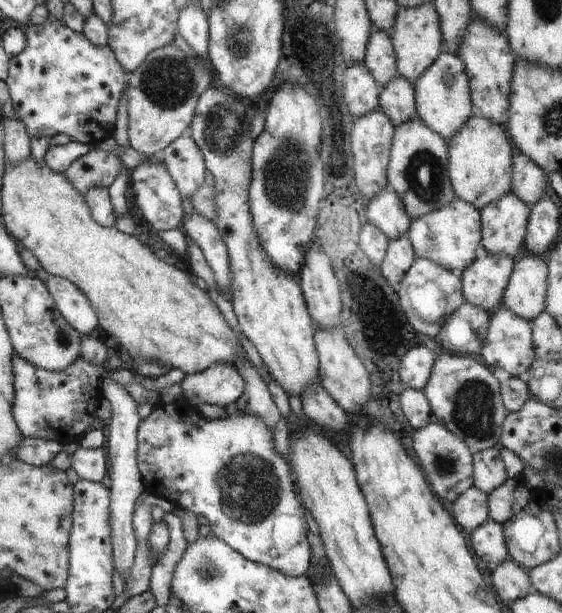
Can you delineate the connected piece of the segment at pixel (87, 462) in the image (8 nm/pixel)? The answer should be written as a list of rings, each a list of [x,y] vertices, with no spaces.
[[[78,449],[70,456],[72,468],[80,479],[87,479],[96,483],[106,482],[107,455],[100,449]]]

